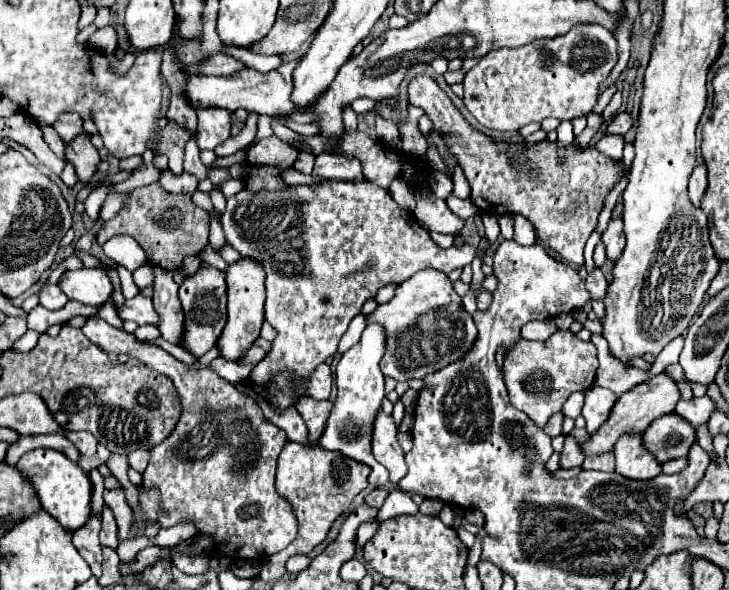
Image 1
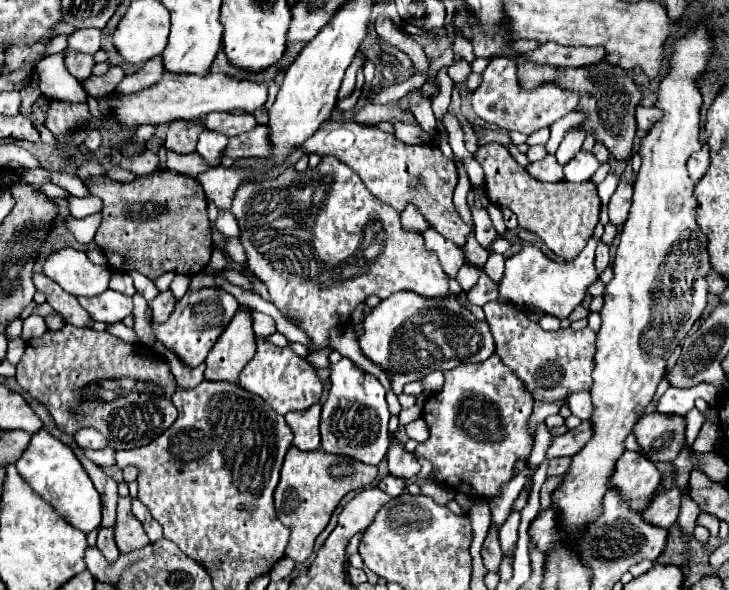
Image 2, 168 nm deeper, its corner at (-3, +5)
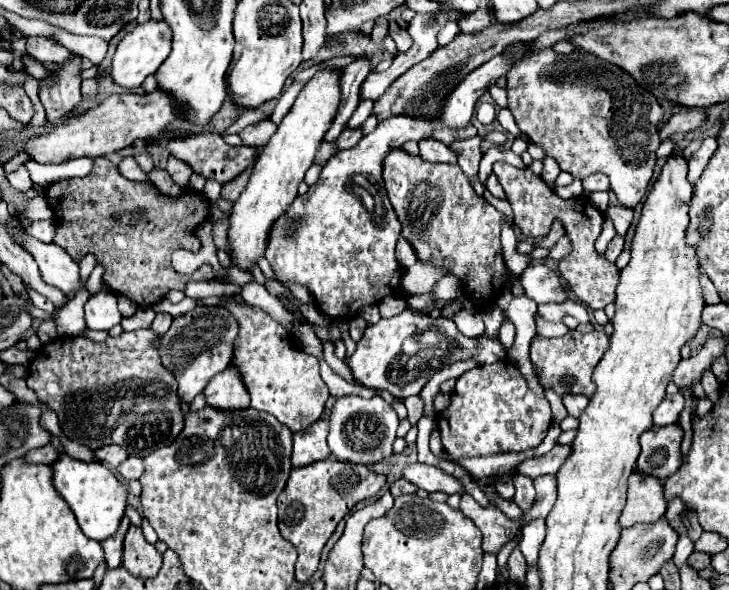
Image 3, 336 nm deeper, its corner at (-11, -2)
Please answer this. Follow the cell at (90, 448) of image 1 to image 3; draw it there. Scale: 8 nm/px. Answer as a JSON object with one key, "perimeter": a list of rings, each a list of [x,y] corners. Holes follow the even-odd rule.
{"perimeter":[[[120,445],[100,447],[100,449],[96,449],[94,453],[96,453],[96,457],[100,459],[100,463],[102,463],[102,465],[106,465],[108,469],[114,469],[118,463],[122,463],[122,461],[128,457],[128,453],[126,453]]]}

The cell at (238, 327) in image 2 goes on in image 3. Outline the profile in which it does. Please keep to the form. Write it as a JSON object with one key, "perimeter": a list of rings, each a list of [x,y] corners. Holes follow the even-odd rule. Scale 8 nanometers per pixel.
{"perimeter":[[[228,365],[222,373],[214,375],[204,389],[206,405],[220,407],[220,409],[244,409],[250,405],[248,389],[242,381],[238,367]]]}

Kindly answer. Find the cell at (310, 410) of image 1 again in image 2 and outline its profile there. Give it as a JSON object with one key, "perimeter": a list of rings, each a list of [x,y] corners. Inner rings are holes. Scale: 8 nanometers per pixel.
{"perimeter":[[[314,404],[304,412],[288,412],[286,422],[294,434],[292,446],[304,452],[320,448],[320,404]]]}

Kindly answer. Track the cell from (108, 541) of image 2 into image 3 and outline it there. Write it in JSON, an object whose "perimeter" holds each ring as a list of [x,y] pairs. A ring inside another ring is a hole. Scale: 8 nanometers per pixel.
{"perimeter":[[[124,517],[116,535],[102,541],[104,557],[106,557],[108,567],[120,567],[122,565],[122,543],[124,543],[124,535],[128,531],[128,525],[130,525],[130,521],[128,521],[128,517]]]}

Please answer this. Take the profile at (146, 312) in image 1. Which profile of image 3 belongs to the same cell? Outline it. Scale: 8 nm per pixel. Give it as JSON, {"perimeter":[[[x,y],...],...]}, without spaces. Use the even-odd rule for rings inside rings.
{"perimeter":[[[114,293],[92,295],[86,301],[84,311],[86,311],[86,325],[90,329],[106,329],[108,331],[122,321],[122,313],[116,307]]]}

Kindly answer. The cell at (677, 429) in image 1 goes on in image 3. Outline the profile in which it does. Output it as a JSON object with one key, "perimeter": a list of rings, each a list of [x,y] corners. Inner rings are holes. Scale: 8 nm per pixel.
{"perimeter":[[[668,425],[668,427],[652,427],[640,435],[640,457],[636,463],[636,469],[654,475],[658,479],[668,479],[674,475],[682,465],[680,455],[680,443],[682,443],[684,431],[680,425]]]}

